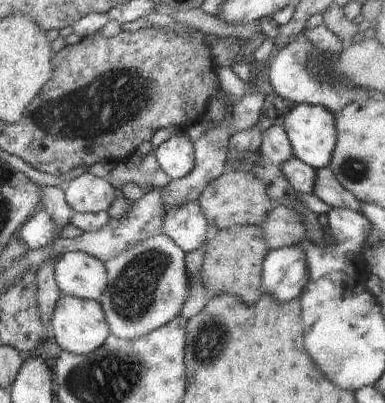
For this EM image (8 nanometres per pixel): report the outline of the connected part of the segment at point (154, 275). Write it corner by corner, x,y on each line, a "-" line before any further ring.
163,233
149,236
136,243
119,257
107,260
104,264
107,272
107,283
99,299
105,312
105,319
110,333
126,340
134,340
155,331
180,315
188,294
189,273
185,267
185,252
175,241

